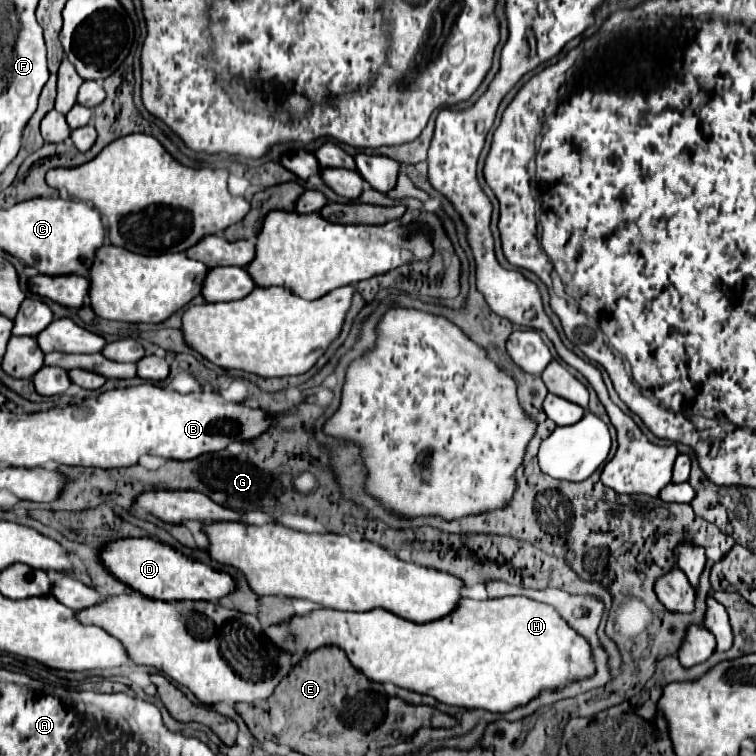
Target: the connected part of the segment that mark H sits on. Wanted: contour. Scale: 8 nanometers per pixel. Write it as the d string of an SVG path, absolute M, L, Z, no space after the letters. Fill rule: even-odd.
M507 596L495 600L461 598L455 610L439 620L413 624L383 608L369 612L339 612L317 608L307 614L295 614L289 622L279 622L263 630L265 638L279 650L303 658L321 646L339 646L349 662L373 682L393 682L419 694L429 694L443 704L459 708L483 708L489 712L509 712L533 700L543 688L561 688L567 682L581 680L595 672L591 648L563 618L547 604L525 596Z

